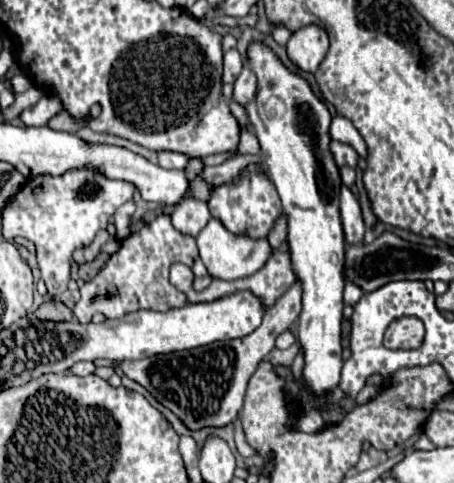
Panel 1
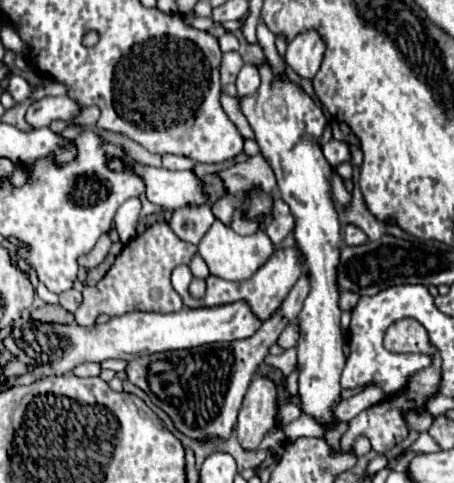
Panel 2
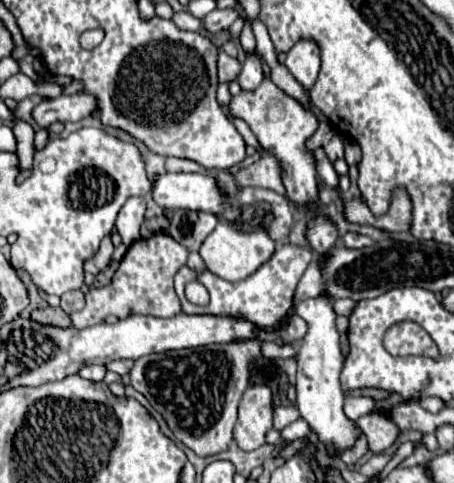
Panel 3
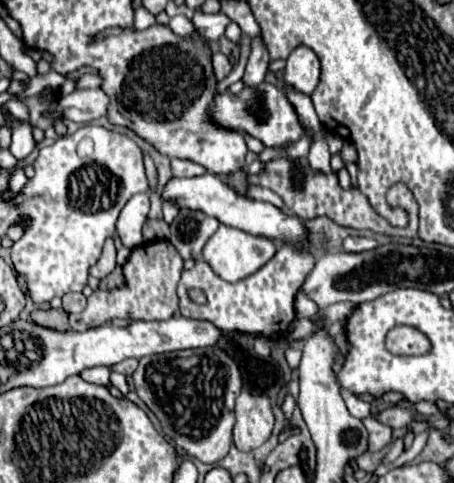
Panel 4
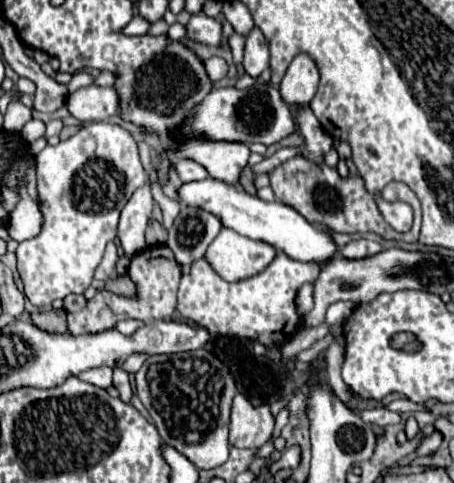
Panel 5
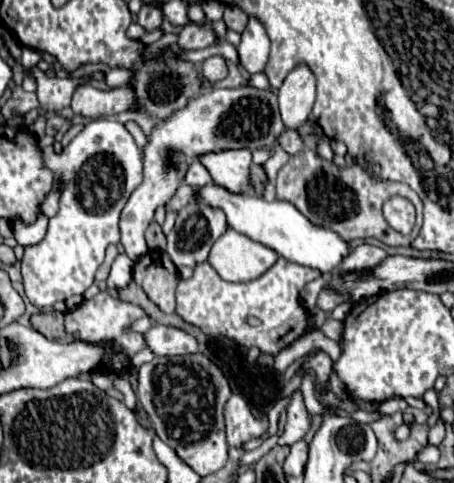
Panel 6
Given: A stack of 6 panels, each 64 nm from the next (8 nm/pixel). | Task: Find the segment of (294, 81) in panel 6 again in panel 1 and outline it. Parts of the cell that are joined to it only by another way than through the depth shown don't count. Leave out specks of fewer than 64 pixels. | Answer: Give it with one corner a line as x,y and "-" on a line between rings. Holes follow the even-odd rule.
308,24
292,34
286,48
288,48
290,60
300,70
316,72
316,68
320,66
320,62
328,52
328,34
322,26

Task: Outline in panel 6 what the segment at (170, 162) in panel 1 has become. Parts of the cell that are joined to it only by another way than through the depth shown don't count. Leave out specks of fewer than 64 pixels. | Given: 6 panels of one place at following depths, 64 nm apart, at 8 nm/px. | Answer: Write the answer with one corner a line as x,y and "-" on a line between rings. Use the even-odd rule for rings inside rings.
194,160
190,166
188,166
188,172
184,176
184,182
188,186
196,186
196,184
210,184
212,182
212,176
208,174
208,170
198,162

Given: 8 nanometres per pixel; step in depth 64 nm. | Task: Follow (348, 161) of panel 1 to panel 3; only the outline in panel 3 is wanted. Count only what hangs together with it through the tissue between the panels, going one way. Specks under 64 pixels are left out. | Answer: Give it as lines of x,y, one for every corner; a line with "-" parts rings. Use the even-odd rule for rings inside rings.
334,136
326,146
324,146
324,152
328,156
330,162
336,162
338,158
344,158
344,144
342,144
342,138

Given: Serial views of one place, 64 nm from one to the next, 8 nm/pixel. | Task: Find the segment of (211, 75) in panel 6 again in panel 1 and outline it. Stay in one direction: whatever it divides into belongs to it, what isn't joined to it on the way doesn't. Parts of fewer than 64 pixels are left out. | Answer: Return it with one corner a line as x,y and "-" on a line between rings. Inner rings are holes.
236,48
224,52
224,82
234,82
242,70
242,56

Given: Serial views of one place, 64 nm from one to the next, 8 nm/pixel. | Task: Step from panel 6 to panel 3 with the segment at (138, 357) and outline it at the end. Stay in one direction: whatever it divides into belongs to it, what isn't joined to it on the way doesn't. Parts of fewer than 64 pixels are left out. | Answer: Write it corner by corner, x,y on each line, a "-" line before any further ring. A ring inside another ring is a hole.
112,360
112,362
106,364
106,368
112,370
112,372
116,372
116,374
120,374
120,376
124,376
124,374
130,372
132,364
134,364
132,360

